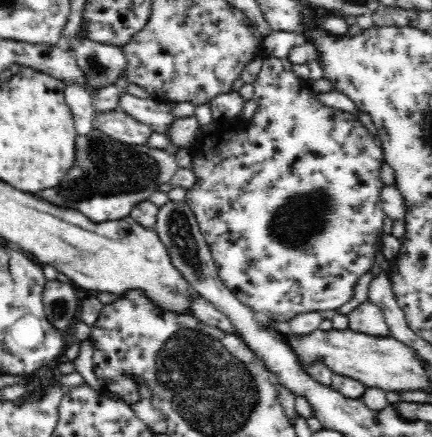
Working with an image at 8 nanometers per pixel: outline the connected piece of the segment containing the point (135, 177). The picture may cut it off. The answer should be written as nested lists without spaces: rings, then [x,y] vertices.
[[[98,129],[78,135],[75,141],[75,161],[63,181],[35,195],[41,195],[53,205],[79,210],[95,223],[129,216],[137,203],[148,200],[178,170],[175,155],[169,153],[169,149],[121,143]]]

